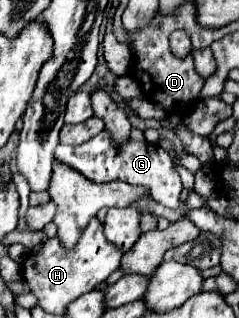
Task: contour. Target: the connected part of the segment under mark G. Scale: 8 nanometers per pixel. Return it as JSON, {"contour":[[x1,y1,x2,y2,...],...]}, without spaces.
{"contour":[[102,131,94,139,82,143,82,145,76,145,76,147,58,145,56,147,56,159,70,165,76,171,80,171,92,183,108,183,108,181,120,179,120,181,126,181,130,185,144,185,150,189,152,199,156,203,162,203,164,207,172,207,172,209,184,209,186,207,186,203,180,201,183,187,176,169,172,167,172,157,160,145,128,141,124,149,116,149,110,135,106,131]]}

